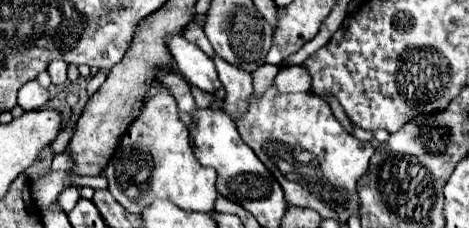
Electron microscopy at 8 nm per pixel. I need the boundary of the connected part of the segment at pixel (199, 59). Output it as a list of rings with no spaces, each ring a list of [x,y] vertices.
[[[172,36],[168,38],[168,48],[178,64],[180,74],[192,86],[208,94],[216,94],[222,88],[214,62],[196,44],[188,42],[184,36]]]

